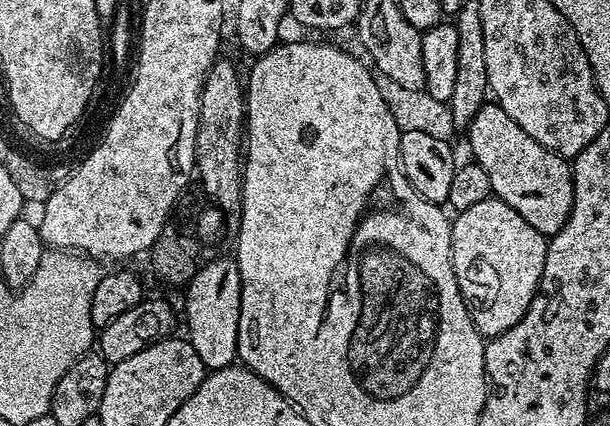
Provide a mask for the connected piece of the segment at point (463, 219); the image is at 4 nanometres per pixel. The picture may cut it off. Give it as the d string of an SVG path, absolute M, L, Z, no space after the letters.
M492 196L472 208L460 211L456 217L451 222L451 248L459 292L477 331L486 339L497 338L509 328L515 328L519 320L523 320L531 300L537 295L537 285L543 276L543 264L547 260L549 247L546 235L531 228L531 224L527 224L527 220L523 220L523 216L519 216L511 204Z

